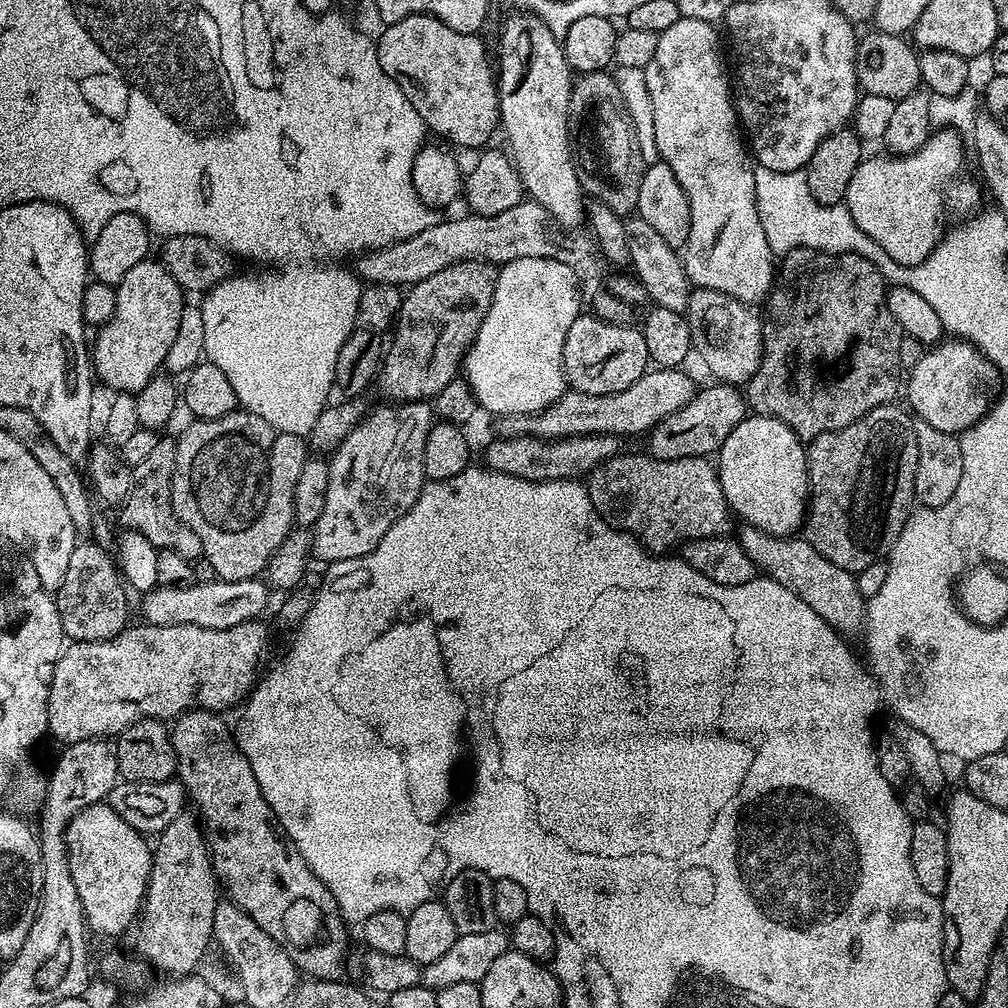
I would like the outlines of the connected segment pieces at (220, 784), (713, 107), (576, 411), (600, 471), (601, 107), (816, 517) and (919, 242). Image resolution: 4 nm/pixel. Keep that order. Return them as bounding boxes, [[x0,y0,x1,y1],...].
[[170,708,348,980],[642,16,774,306],[505,368,698,441],[586,454,730,554],[568,71,646,217],[802,403,918,574],[843,130,982,268]]

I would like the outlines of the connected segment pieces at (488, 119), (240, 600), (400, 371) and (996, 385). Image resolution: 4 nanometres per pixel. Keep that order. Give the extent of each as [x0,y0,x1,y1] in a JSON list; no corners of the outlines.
[[375,16,500,150],[143,579,270,630],[378,260,497,402],[907,338,1002,434]]

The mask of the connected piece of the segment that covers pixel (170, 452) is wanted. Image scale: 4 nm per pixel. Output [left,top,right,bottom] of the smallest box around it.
[119,435,202,561]

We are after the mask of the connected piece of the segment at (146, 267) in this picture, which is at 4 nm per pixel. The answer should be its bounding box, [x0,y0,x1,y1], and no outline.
[90,258,186,394]

